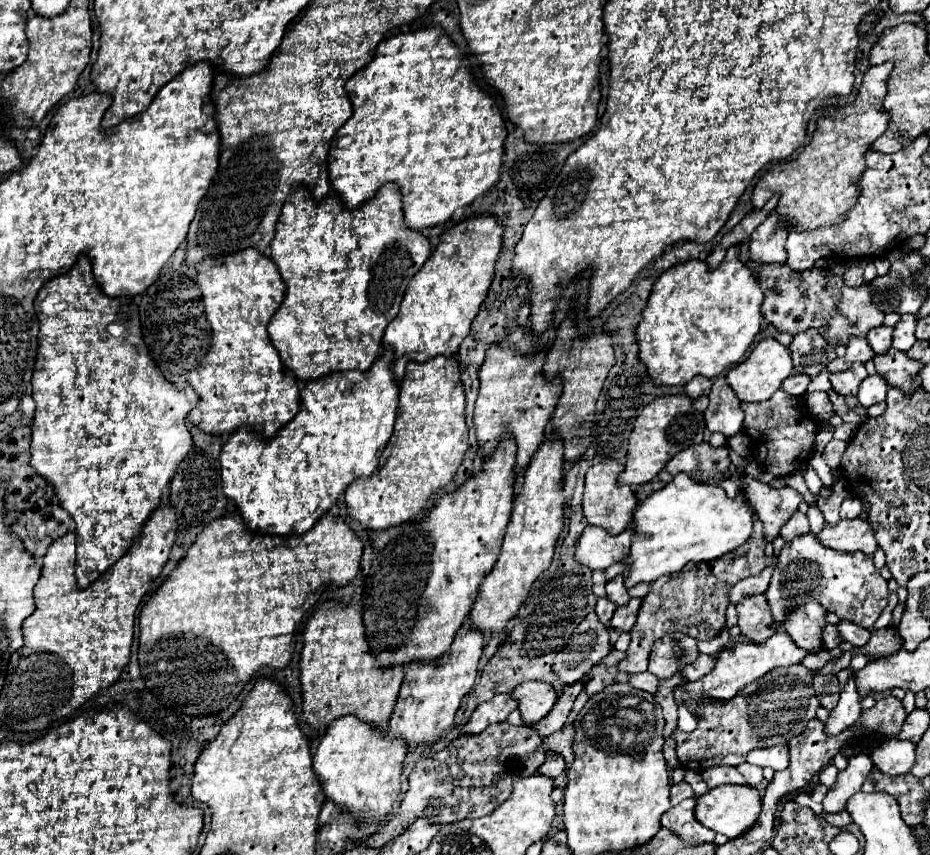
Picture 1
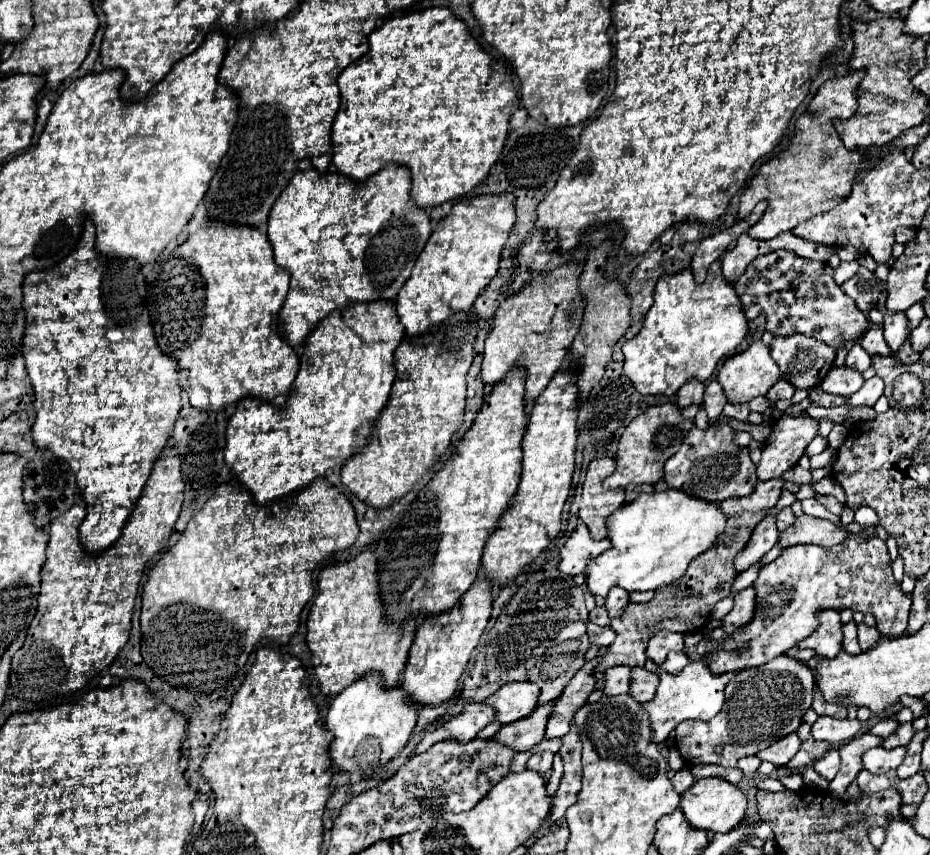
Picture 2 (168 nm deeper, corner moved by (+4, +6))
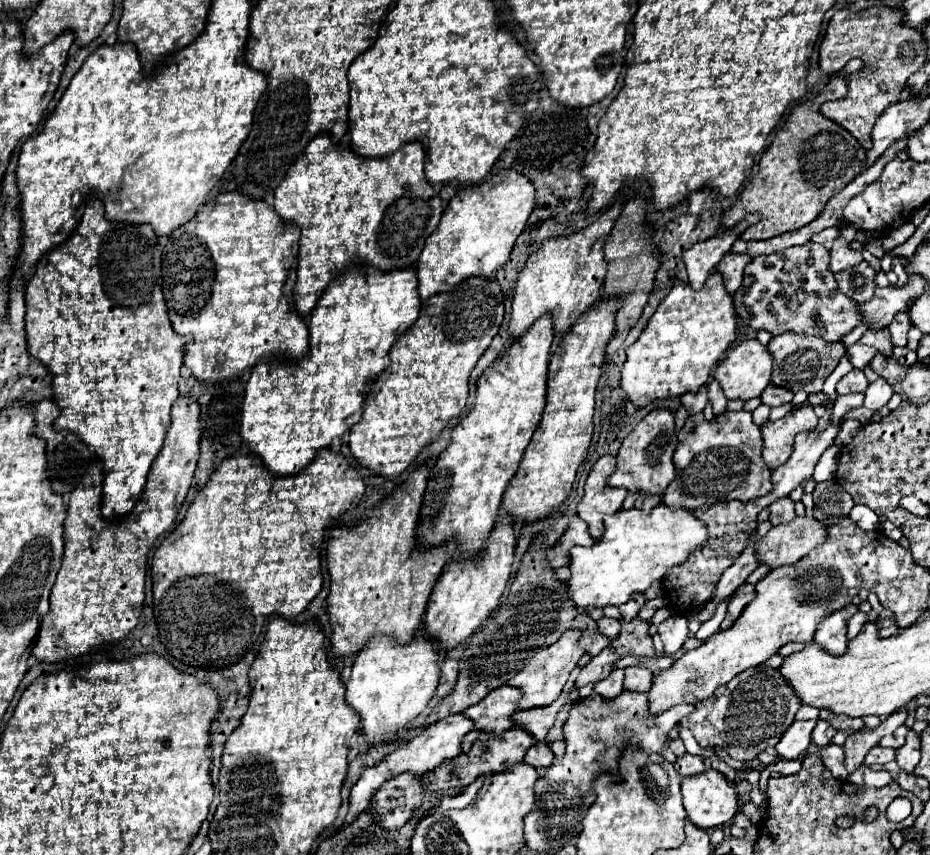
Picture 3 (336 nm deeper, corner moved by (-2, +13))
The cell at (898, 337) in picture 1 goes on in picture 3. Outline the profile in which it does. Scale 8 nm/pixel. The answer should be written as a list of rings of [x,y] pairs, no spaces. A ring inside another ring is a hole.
[[[897,313],[897,317],[893,319],[893,323],[889,325],[891,331],[891,341],[897,347],[905,347],[907,345],[907,331],[909,331],[909,315],[907,313]]]

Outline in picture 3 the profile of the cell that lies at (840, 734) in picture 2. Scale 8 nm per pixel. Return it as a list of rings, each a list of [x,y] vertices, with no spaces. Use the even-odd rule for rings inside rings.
[[[817,719],[817,725],[813,729],[813,743],[819,745],[819,747],[825,747],[831,743],[833,735],[837,733],[835,727],[829,725],[829,721],[823,721],[823,719]]]

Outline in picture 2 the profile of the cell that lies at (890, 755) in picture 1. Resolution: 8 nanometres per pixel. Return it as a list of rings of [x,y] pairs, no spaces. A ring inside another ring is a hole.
[[[883,746],[871,748],[863,754],[863,766],[873,774],[885,774],[889,770],[895,770],[905,756],[905,748],[899,746],[895,750],[885,750]]]

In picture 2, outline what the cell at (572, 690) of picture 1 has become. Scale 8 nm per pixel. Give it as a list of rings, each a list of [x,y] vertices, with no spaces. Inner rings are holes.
[[[551,704],[537,706],[531,716],[525,716],[523,720],[515,720],[515,724],[507,724],[499,728],[499,732],[493,736],[495,742],[515,750],[515,752],[525,752],[531,750],[535,744],[543,740],[547,716],[551,714]]]

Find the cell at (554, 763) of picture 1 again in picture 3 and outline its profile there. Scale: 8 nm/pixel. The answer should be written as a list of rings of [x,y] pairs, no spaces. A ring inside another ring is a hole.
[[[535,743],[529,751],[527,751],[527,755],[525,755],[525,763],[529,763],[529,765],[533,765],[535,769],[543,769],[543,767],[549,767],[551,763],[553,763],[553,759],[555,759],[555,755],[553,755],[553,751],[551,751],[551,747],[547,745],[547,743]]]

